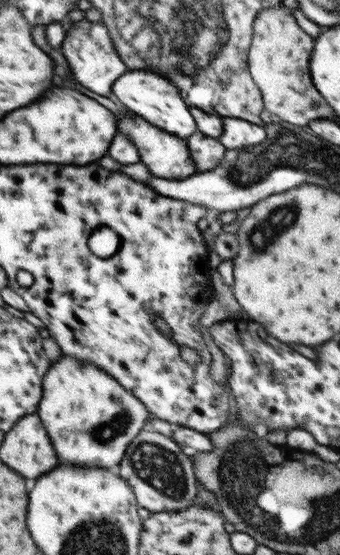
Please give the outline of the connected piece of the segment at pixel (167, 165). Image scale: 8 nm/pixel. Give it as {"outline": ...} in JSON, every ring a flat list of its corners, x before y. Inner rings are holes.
{"outline":[[128,112,122,118,118,118,116,126,120,126,120,132,136,144,136,148,140,152,140,161,147,166,152,175,172,180,183,179,198,173,196,163,188,152,187,139,182,140,174,134,168,134,168,132,152,126,150,122,146,122,142,116,138,116,134,112]]}

